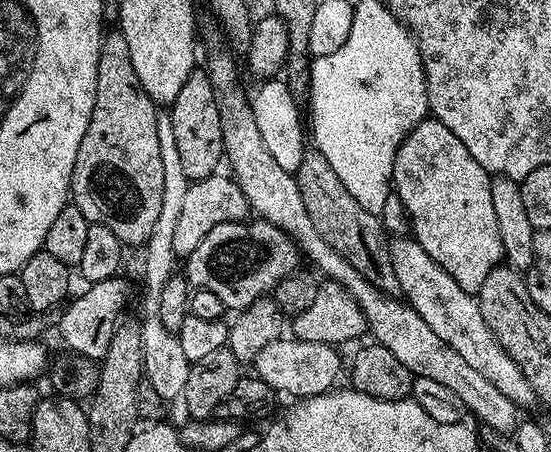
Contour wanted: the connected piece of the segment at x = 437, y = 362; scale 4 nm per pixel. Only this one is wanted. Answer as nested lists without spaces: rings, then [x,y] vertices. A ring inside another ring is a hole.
[[[216,51],[204,63],[204,69],[220,108],[224,158],[228,166],[230,162],[232,177],[244,192],[251,211],[261,221],[276,224],[276,228],[280,228],[295,242],[305,261],[307,258],[319,275],[331,282],[339,282],[353,296],[356,304],[360,304],[360,312],[364,312],[369,337],[374,337],[371,339],[377,345],[388,348],[388,352],[392,352],[392,356],[396,356],[404,368],[414,373],[415,378],[427,378],[445,384],[449,390],[456,392],[456,396],[460,396],[467,411],[471,415],[475,414],[487,426],[487,431],[503,436],[513,435],[520,421],[520,407],[512,404],[512,400],[508,400],[508,396],[504,396],[496,384],[491,384],[482,373],[475,372],[452,347],[444,344],[444,340],[440,340],[440,336],[436,336],[436,332],[432,332],[432,328],[428,328],[424,319],[407,306],[401,297],[388,295],[364,280],[364,276],[360,276],[360,272],[356,272],[356,268],[352,268],[352,264],[348,264],[348,260],[344,260],[344,256],[340,256],[336,248],[332,248],[332,244],[328,244],[328,240],[316,232],[312,219],[308,217],[308,208],[304,208],[304,200],[300,200],[297,177],[276,164],[261,139],[248,94],[242,91],[238,83],[235,55],[225,53]]]

